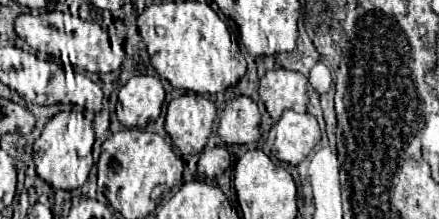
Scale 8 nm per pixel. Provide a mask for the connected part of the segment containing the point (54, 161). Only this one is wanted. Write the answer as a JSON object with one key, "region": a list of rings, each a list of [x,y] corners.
{"region":[[[79,111],[57,113],[45,125],[41,137],[33,145],[37,175],[45,183],[49,183],[53,189],[71,191],[71,189],[81,187],[87,181],[91,165],[93,165],[93,155],[91,155],[93,141],[95,141],[93,123],[89,119],[85,119],[83,113],[79,113]]]}

